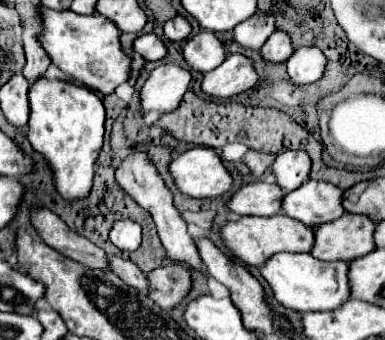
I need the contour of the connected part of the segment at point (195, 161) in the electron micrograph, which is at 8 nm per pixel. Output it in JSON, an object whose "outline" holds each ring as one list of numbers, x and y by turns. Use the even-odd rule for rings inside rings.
{"outline":[[193,147,177,155,169,173,177,189,189,197,217,197,231,189,231,173,221,163,219,155,209,147]]}

